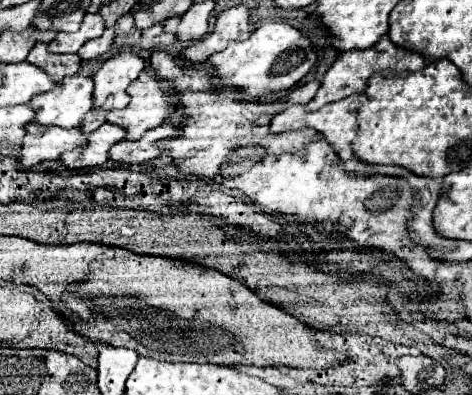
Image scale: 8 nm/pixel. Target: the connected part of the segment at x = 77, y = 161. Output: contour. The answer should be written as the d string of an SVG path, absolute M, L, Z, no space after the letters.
M103 123L95 133L91 133L89 145L81 149L73 149L65 155L61 155L61 163L69 169L81 169L81 167L97 167L103 165L109 159L109 149L119 143L127 131L113 123Z

